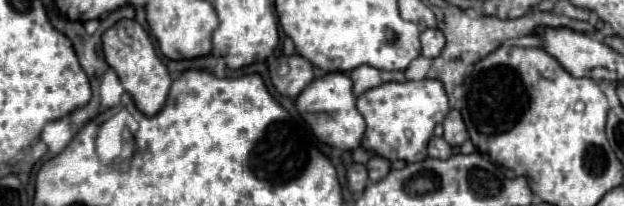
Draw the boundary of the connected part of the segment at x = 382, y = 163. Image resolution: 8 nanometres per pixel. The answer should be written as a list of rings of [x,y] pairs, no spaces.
[[[373,156],[365,166],[367,166],[367,172],[369,172],[369,180],[371,182],[381,180],[389,172],[389,160],[385,160],[385,158]]]

